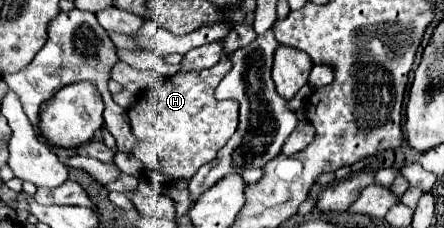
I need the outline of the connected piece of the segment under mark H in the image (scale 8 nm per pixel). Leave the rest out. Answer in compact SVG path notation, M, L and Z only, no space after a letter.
M223 55L221 61L203 71L179 71L167 81L143 93L127 111L131 133L137 145L131 155L143 163L143 177L161 187L179 179L191 179L195 171L213 161L239 123L239 103L235 99L217 101L215 87L231 71L233 63Z

